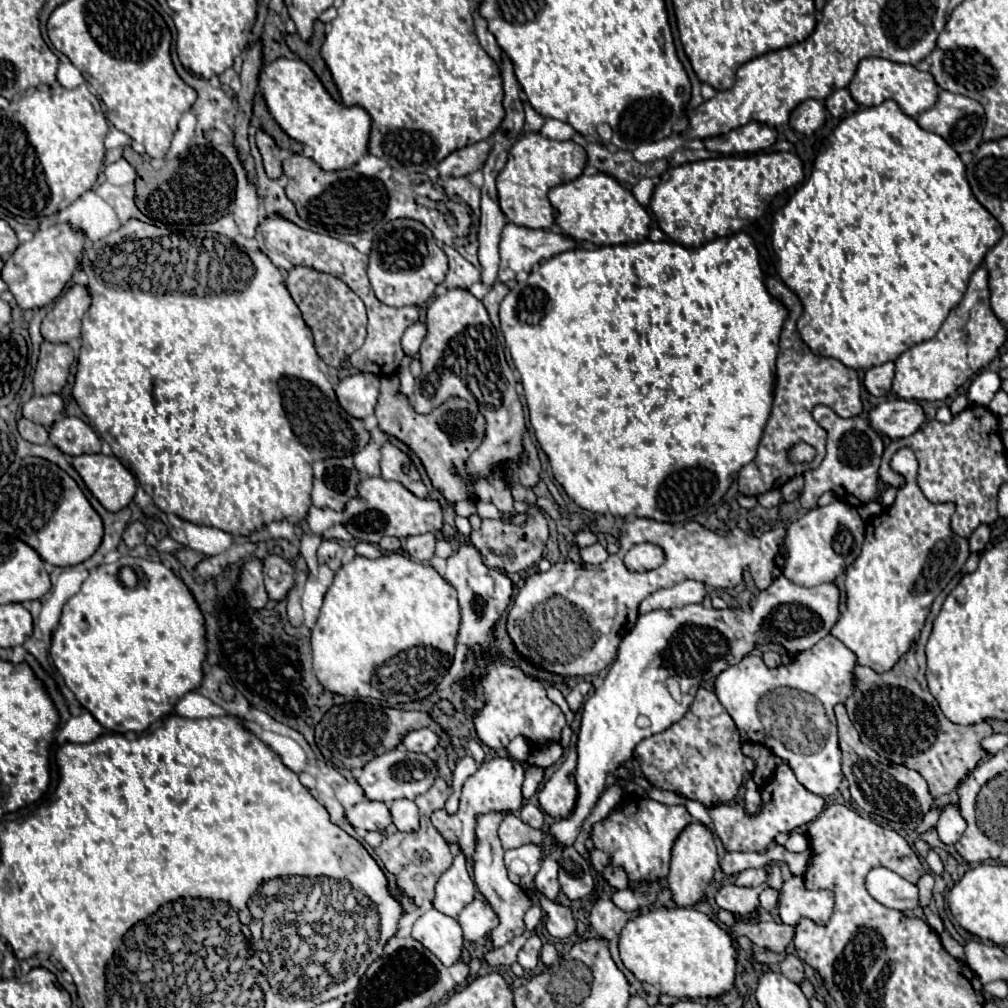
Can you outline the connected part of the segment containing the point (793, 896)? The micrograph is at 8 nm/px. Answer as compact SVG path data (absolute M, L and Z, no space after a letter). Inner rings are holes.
M792 876L784 882L778 900L778 916L784 924L796 926L800 918L810 918L818 924L826 922L832 914L834 896L828 890L810 892L800 876Z

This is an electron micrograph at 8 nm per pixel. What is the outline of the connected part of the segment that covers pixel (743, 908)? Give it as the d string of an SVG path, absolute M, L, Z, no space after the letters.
M724 884L718 888L714 900L718 908L728 910L732 914L750 914L758 908L758 894L768 888L768 884L760 884L756 888L746 888L746 886L736 886L736 884Z

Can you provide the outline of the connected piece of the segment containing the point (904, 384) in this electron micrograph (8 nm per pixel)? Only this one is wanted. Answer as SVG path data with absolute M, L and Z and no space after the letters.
M978 268L968 284L968 290L964 294L964 298L960 300L960 304L956 308L952 308L952 312L948 314L948 318L944 320L942 328L936 332L934 338L920 342L916 346L912 346L910 350L906 350L902 356L898 356L896 364L896 372L894 372L894 380L892 380L892 392L904 400L946 400L950 394L954 394L972 374L976 374L980 368L984 368L988 362L992 362L992 358L998 354L998 348L1004 344L1006 340L1006 330L1000 324L1000 320L992 314L990 310L990 290L988 290L988 274L986 268Z

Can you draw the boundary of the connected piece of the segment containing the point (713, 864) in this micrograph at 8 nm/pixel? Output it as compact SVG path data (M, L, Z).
M692 820L682 832L680 836L676 838L674 846L672 846L672 864L670 864L670 874L668 874L668 886L672 890L672 896L674 896L674 902L678 906L694 906L706 886L710 884L714 872L718 868L718 844L716 844L716 836L714 832L700 824L698 820Z

